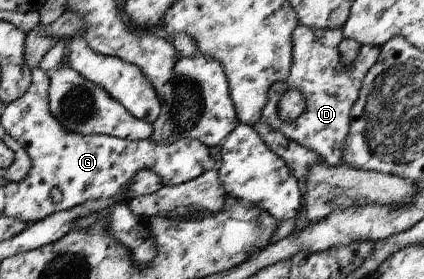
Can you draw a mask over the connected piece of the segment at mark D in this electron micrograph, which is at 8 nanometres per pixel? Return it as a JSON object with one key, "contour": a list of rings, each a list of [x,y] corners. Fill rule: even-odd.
{"contour":[[[297,25],[291,31],[291,69],[289,76],[281,83],[273,84],[267,89],[267,103],[261,109],[261,121],[265,121],[273,131],[283,133],[288,141],[303,145],[312,153],[321,157],[321,163],[327,166],[337,166],[342,163],[341,153],[347,129],[349,129],[349,111],[357,100],[363,77],[373,66],[379,54],[378,47],[363,45],[351,65],[343,65],[339,61],[337,47],[342,41],[342,29],[307,29]],[[295,89],[303,95],[303,113],[295,121],[281,121],[277,117],[277,99],[283,91]]]}

